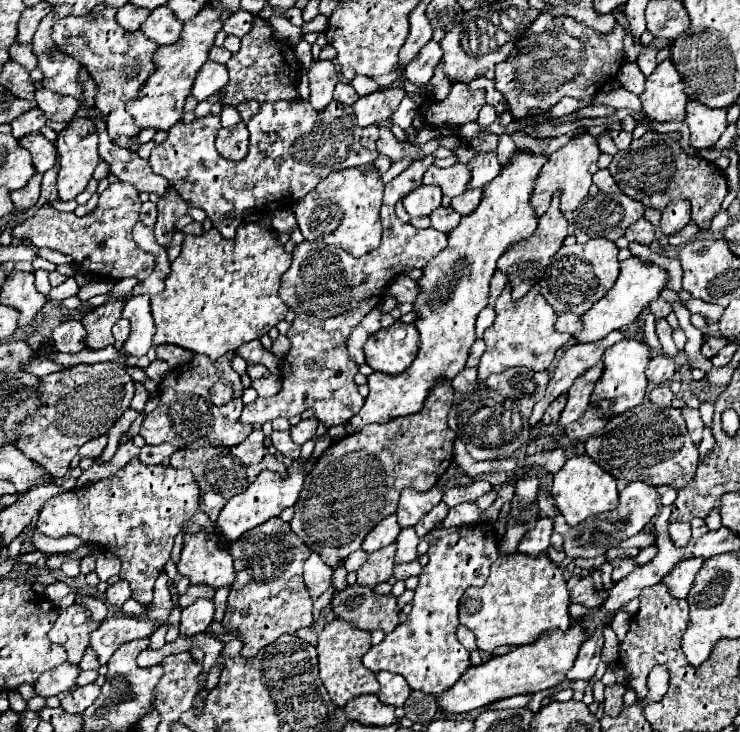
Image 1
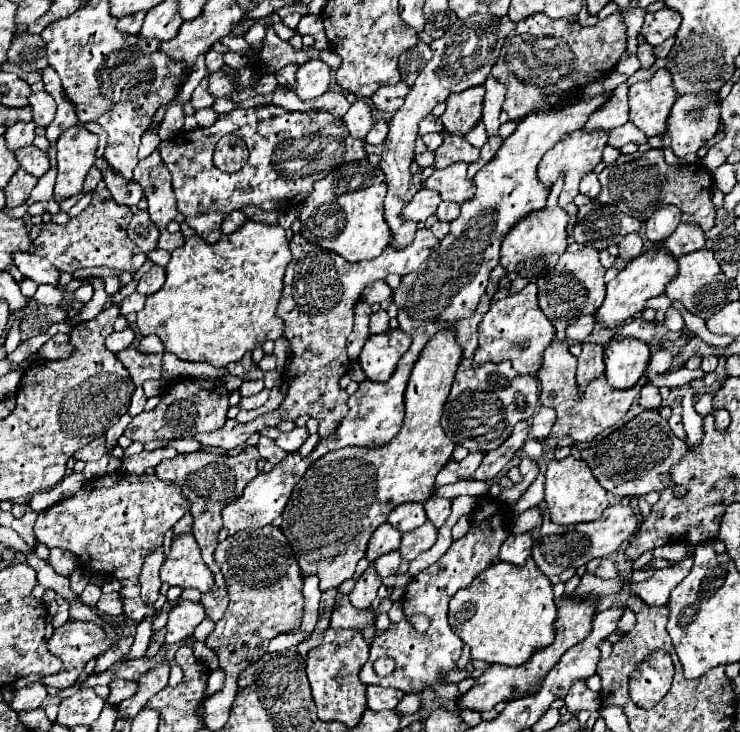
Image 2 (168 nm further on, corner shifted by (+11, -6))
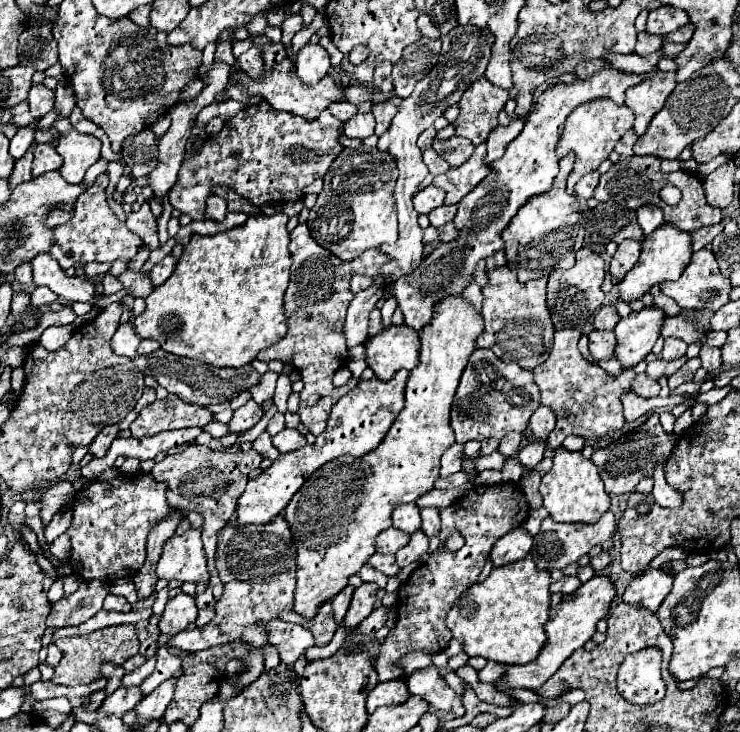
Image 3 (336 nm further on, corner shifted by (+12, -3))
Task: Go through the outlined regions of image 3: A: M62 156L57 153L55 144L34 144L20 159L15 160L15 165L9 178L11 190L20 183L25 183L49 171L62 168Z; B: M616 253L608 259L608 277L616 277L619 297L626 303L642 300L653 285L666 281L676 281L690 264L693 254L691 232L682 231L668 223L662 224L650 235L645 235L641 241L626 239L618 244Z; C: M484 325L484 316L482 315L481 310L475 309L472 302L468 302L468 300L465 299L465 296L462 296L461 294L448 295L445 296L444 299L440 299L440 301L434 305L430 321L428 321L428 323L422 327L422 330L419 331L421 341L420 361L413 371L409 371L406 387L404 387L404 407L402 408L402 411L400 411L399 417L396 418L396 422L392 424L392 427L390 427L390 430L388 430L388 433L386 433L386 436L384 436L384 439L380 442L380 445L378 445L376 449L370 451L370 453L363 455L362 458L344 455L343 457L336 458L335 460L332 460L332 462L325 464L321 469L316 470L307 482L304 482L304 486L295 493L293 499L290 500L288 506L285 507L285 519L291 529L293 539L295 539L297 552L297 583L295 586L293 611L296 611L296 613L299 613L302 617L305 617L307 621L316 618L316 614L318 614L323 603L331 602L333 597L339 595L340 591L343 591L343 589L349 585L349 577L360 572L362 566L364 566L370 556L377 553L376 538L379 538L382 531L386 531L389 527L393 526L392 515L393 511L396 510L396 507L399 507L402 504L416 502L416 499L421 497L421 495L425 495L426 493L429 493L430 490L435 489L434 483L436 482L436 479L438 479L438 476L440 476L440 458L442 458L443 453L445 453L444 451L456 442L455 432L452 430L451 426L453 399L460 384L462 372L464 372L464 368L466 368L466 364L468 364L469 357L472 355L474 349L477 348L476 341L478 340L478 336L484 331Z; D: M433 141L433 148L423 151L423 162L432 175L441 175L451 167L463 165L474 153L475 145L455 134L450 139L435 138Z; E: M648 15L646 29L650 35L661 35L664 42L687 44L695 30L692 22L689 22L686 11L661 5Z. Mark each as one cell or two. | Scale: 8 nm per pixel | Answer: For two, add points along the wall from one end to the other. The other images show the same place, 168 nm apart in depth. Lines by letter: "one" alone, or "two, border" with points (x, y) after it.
A: two, border (32, 147), (31, 174), (33, 177)
B: two, border (641, 241), (639, 256), (621, 281)
C: one
D: two, border (432, 148), (442, 157), (451, 166)
E: two, border (689, 22), (669, 32), (663, 38)

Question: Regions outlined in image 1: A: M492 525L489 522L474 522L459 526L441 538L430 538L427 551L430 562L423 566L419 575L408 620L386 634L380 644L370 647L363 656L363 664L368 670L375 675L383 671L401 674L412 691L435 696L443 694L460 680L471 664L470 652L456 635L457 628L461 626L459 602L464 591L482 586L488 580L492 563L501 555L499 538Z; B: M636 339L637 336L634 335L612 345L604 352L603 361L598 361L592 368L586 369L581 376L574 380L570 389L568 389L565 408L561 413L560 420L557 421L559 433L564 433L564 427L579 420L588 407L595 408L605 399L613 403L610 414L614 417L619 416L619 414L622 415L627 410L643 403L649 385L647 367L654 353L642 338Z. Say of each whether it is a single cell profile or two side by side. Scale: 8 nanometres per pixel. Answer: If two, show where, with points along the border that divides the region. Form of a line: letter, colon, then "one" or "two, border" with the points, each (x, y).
A: one
B: two, border (603, 361), (603, 372), (592, 388), (589, 406)

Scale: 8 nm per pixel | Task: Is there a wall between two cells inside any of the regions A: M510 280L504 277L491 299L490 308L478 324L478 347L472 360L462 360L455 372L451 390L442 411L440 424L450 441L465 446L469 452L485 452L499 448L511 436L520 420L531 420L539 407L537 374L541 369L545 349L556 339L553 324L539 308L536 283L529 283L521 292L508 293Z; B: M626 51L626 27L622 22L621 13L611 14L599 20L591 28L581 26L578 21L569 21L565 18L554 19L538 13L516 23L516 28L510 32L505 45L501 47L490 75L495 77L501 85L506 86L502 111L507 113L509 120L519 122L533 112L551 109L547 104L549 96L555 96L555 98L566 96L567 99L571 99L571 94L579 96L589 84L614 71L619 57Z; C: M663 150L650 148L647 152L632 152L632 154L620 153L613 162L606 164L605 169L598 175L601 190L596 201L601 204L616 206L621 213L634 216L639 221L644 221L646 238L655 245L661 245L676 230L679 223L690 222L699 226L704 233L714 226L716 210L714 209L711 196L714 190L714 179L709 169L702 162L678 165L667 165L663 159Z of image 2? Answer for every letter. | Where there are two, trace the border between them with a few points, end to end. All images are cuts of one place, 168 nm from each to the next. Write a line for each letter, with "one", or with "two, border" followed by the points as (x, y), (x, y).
A: two, border (472, 360), (471, 363), (475, 367), (486, 362), (507, 360), (516, 371), (535, 377)
B: one
C: two, border (682, 220), (681, 212), (673, 204), (664, 204), (644, 221)

